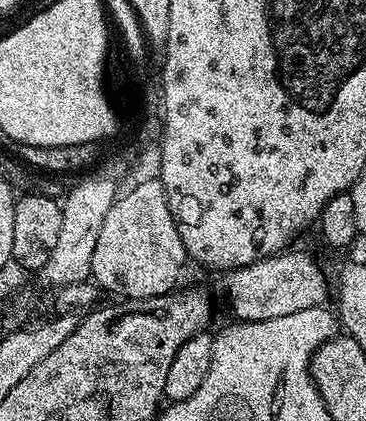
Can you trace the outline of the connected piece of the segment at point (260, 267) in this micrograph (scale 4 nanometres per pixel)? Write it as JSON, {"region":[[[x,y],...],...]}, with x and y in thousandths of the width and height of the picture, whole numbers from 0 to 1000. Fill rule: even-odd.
{"region":[[[781,594],[765,606],[740,606],[702,615],[672,634],[639,634],[612,646],[615,691],[626,698],[626,729],[637,736],[634,755],[661,767],[740,762],[740,753],[787,753],[795,743],[861,739],[891,727],[888,708],[902,708],[904,682],[888,675],[888,644],[844,606],[822,596]]]}

